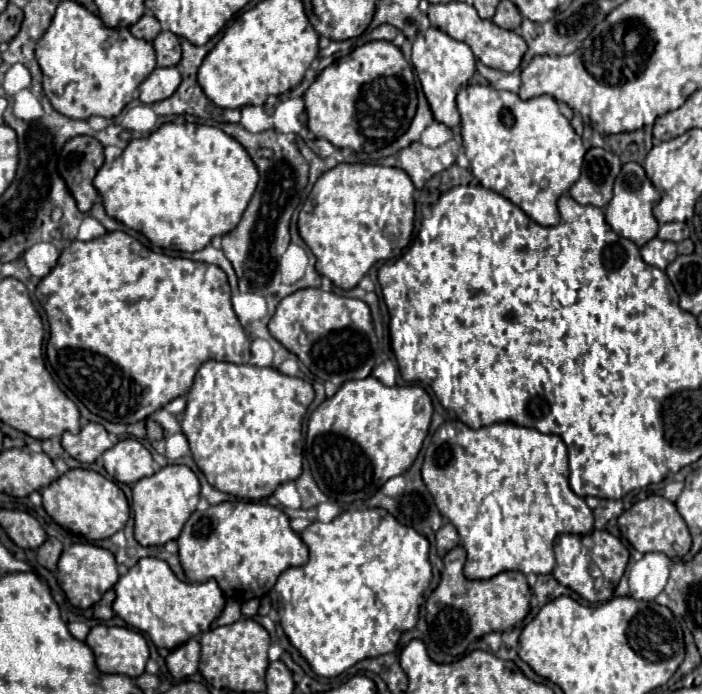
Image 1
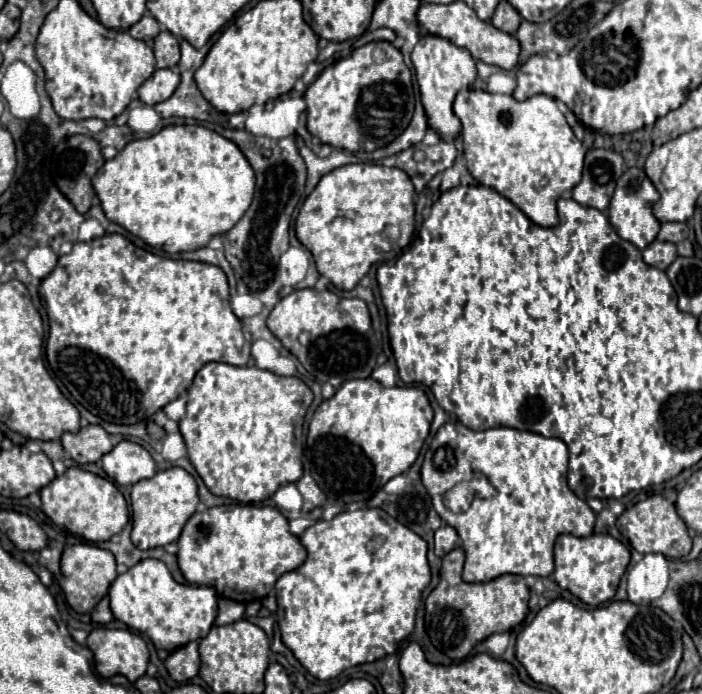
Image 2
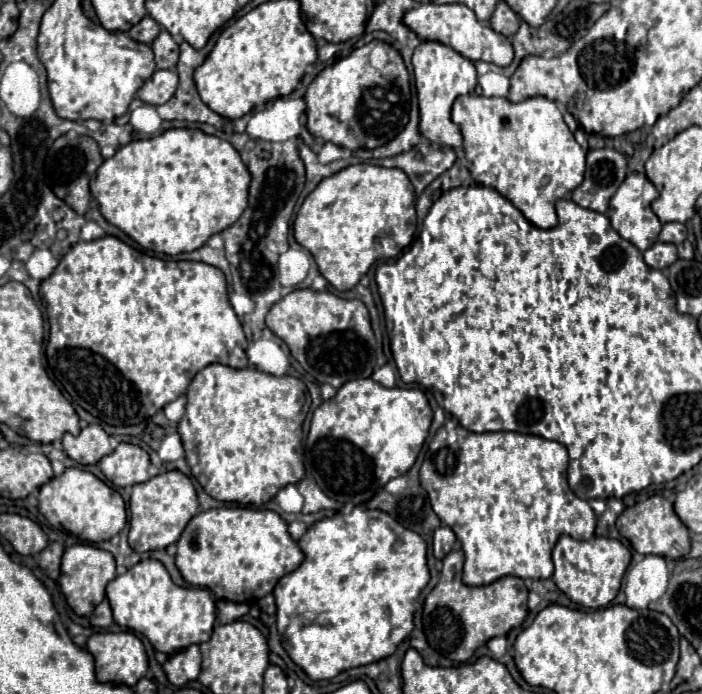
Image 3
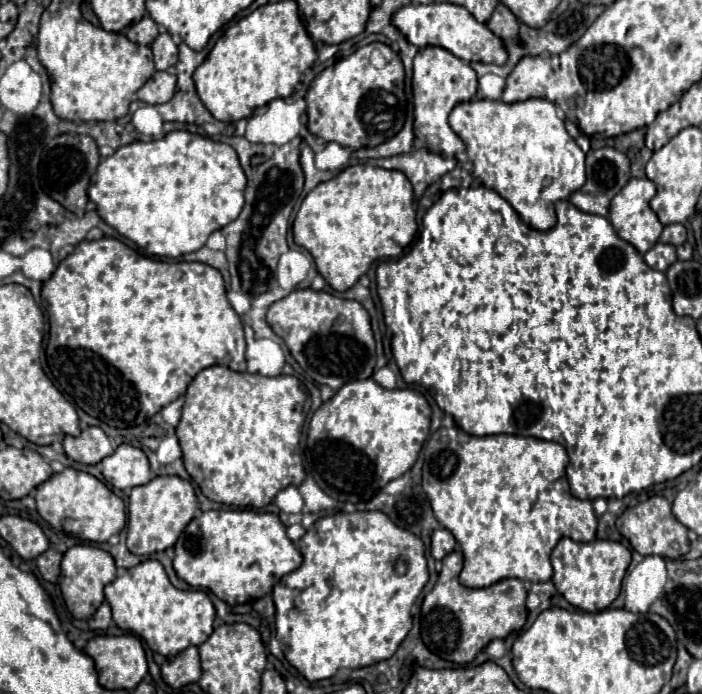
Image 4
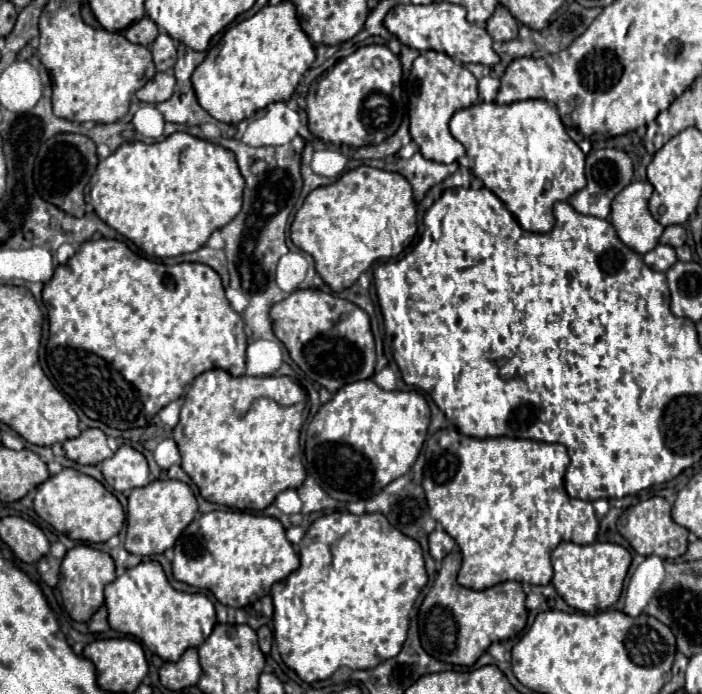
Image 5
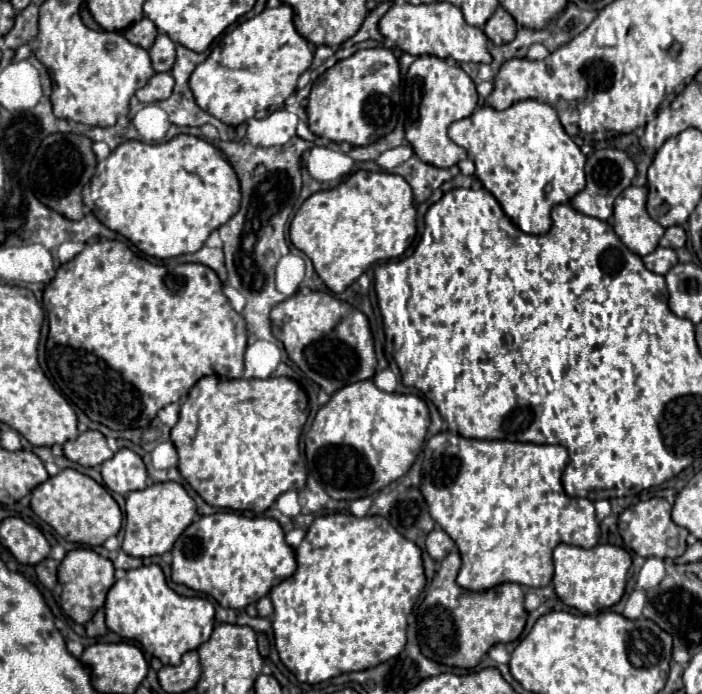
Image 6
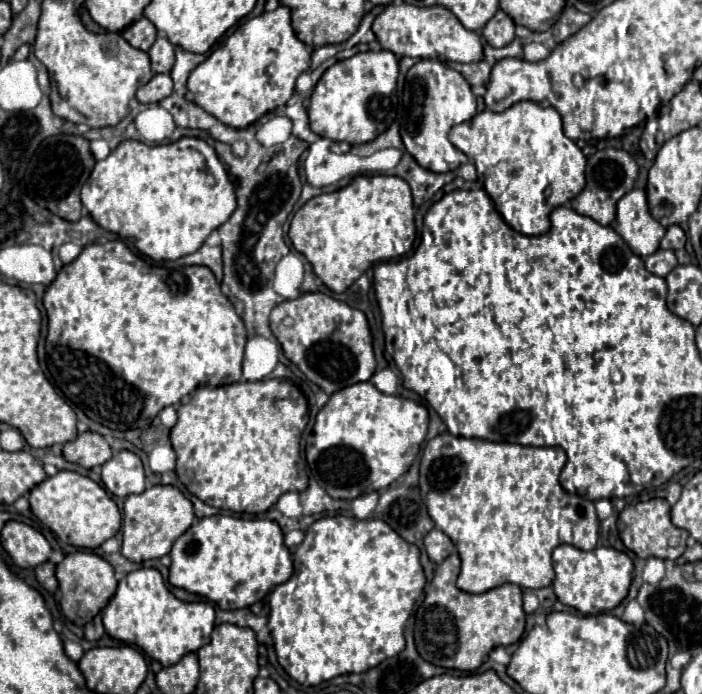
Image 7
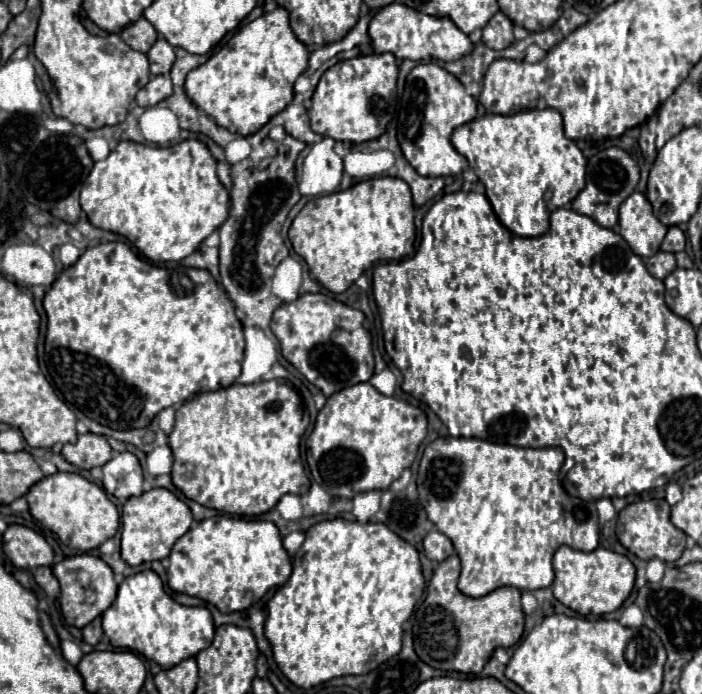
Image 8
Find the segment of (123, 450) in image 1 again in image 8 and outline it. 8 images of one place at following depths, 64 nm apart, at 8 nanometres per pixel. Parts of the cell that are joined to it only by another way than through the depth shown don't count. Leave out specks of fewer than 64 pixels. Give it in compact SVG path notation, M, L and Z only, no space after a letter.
M130 452L116 454L108 464L102 466L102 484L104 490L116 496L120 502L126 502L130 496L140 496L142 490L142 466L138 458Z

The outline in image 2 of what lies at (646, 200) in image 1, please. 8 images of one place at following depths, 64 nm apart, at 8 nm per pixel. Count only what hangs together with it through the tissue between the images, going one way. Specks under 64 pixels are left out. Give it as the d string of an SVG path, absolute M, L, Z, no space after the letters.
M628 168L616 182L614 196L608 206L608 220L616 228L618 236L636 244L640 250L644 250L650 242L656 240L656 234L660 230L660 222L652 214L652 204L658 202L660 194L656 192L654 184L648 180L646 172L642 168Z

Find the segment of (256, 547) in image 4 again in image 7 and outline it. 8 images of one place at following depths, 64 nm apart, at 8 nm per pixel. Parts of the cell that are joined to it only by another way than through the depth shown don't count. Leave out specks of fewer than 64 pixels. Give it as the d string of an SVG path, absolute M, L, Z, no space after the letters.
M216 514L208 518L200 518L194 522L172 546L170 550L170 584L184 588L188 592L206 596L210 602L216 602L222 610L238 610L248 608L254 602L260 602L270 594L270 590L284 580L288 580L294 572L292 554L284 544L284 534L274 520L268 518L254 518L242 520L240 516L230 514Z

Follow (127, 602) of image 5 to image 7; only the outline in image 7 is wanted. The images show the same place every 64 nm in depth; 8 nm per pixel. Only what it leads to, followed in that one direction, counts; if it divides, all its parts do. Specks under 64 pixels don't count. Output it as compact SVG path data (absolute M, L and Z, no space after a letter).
M140 568L118 582L114 596L102 610L104 628L112 638L140 648L162 666L176 664L184 654L208 644L214 630L214 608L208 602L182 602L164 584L156 568Z

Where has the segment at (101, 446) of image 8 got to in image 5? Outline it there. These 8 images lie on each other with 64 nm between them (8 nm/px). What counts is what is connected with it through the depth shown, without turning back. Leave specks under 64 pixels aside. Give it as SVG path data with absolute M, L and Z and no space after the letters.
M88 428L78 438L64 442L64 452L78 464L98 464L114 452L108 448L106 434L100 428Z

